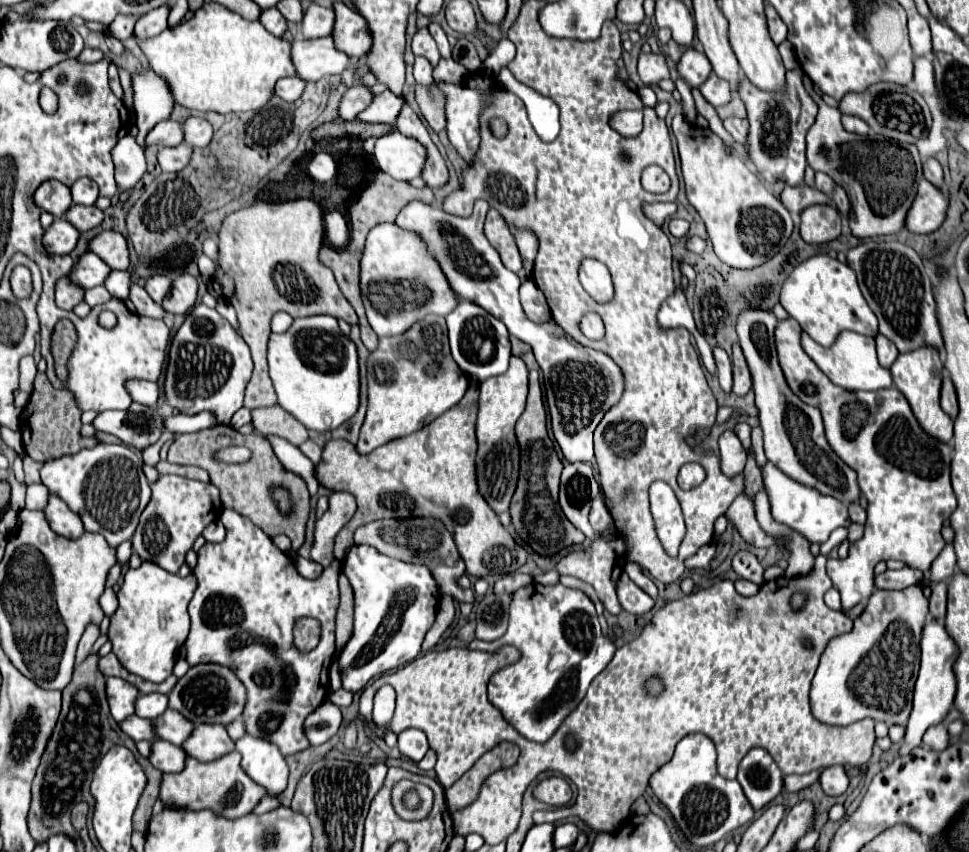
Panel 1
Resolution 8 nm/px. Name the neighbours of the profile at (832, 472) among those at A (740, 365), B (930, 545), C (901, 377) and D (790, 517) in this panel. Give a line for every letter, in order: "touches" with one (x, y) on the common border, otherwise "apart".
A: touches (746, 363)
B: touches (817, 408)
C: apart
D: touches (806, 485)

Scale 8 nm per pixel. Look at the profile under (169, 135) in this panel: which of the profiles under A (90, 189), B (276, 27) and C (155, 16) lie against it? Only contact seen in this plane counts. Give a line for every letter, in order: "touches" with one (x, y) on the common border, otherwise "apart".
A: apart
B: apart
C: apart

